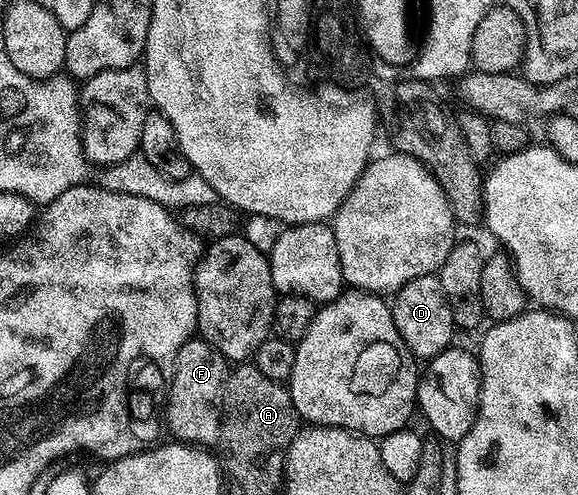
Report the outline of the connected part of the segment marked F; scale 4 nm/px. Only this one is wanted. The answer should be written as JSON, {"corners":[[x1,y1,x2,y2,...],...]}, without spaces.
{"corners":[[195,336,186,342,174,360,174,375,166,394,164,422,177,441,199,448,214,448,222,431,222,401,226,391,228,363,216,348]]}

